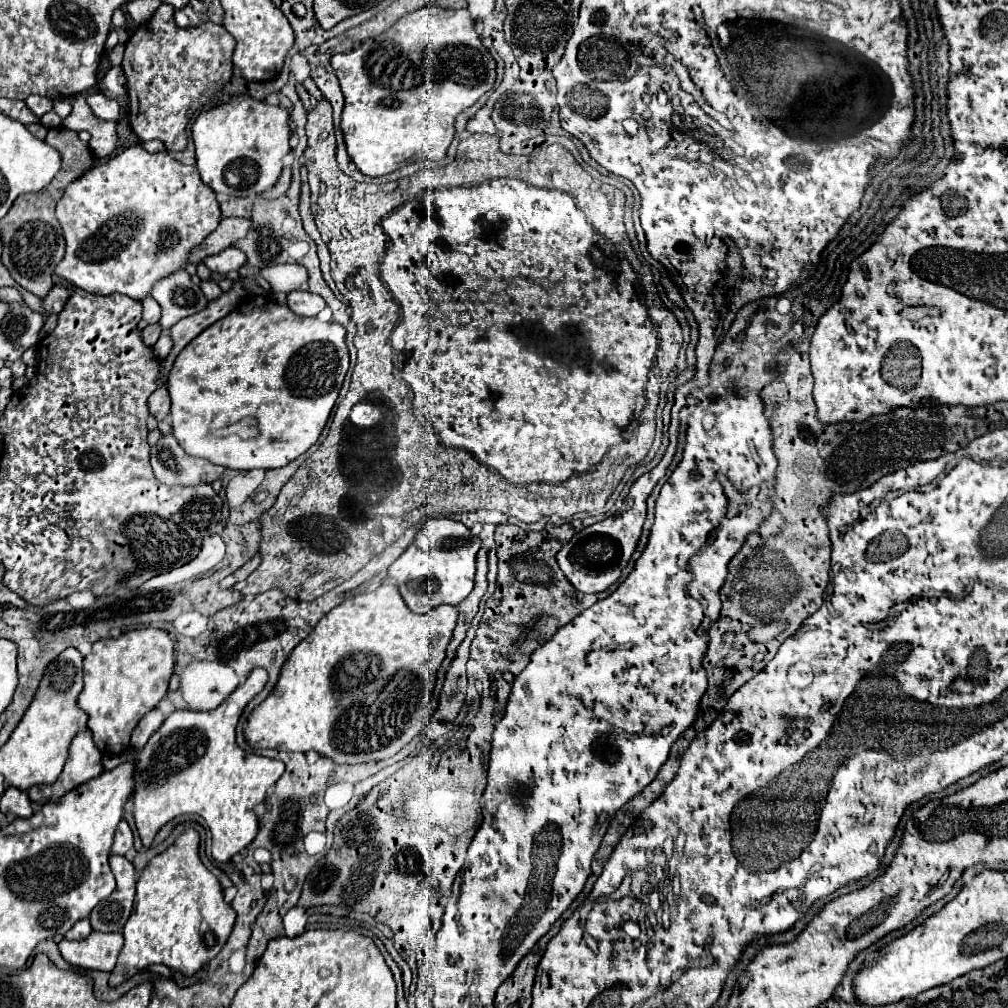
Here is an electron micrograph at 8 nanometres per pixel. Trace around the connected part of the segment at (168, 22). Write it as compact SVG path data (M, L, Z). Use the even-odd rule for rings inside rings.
M161 3L155 15L137 27L125 43L121 67L127 77L129 125L133 133L145 141L163 141L167 151L183 151L193 113L205 107L231 81L233 49L235 39L221 25L205 21L199 27L177 27L173 7Z

